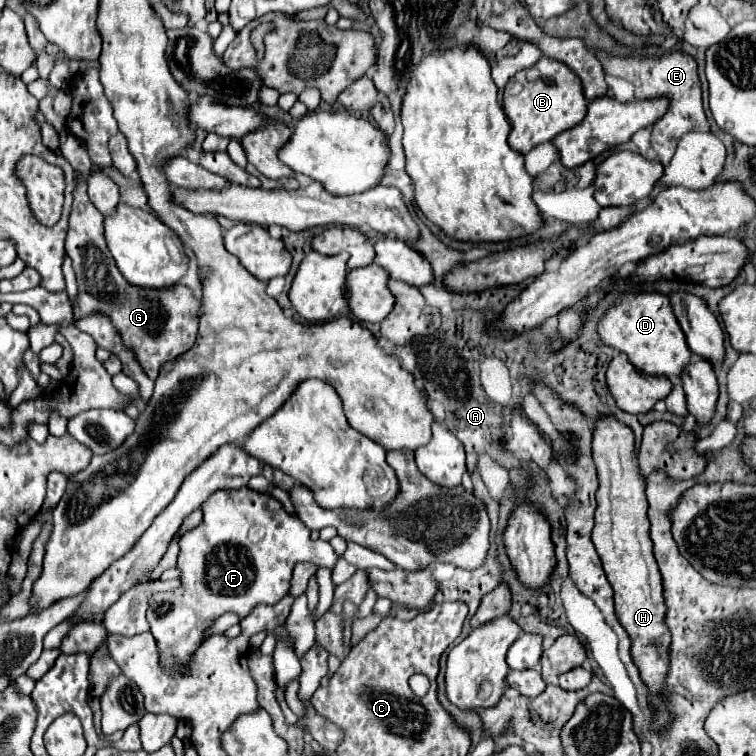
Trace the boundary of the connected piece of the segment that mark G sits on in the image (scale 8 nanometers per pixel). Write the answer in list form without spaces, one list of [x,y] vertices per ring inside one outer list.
[[[78,174],[74,188],[74,202],[70,212],[70,228],[66,238],[66,254],[72,258],[72,268],[78,278],[78,298],[72,302],[74,318],[84,318],[96,310],[108,314],[112,324],[122,334],[126,346],[132,346],[144,372],[156,380],[164,362],[190,350],[198,334],[200,302],[188,286],[174,286],[166,290],[142,290],[124,280],[118,272],[114,258],[104,242],[104,216],[88,200],[86,180]]]

